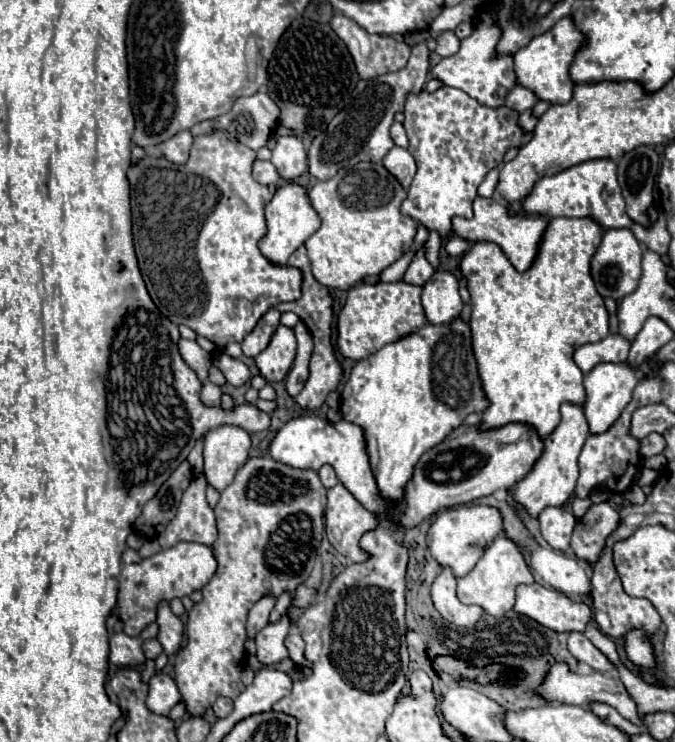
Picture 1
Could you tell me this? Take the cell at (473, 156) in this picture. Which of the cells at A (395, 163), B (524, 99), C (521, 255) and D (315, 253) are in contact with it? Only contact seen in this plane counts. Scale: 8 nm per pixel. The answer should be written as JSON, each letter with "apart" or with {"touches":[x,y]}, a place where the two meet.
{"A":{"touches":[415,167]},"B":{"touches":[511,108]},"C":{"touches":[463,216]},"D":{"touches":[403,212]}}

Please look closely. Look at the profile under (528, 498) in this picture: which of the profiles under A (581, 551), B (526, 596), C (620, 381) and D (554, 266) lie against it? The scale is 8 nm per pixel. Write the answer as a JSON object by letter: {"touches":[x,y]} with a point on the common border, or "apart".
{"A":"apart","B":"apart","C":{"touches":[585,418]},"D":{"touches":[560,414]}}

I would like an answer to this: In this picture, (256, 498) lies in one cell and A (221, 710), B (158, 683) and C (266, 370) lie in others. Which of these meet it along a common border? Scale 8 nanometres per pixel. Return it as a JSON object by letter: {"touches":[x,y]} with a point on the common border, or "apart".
{"A":{"touches":[222,696]},"B":{"touches":[178,689]},"C":"apart"}

